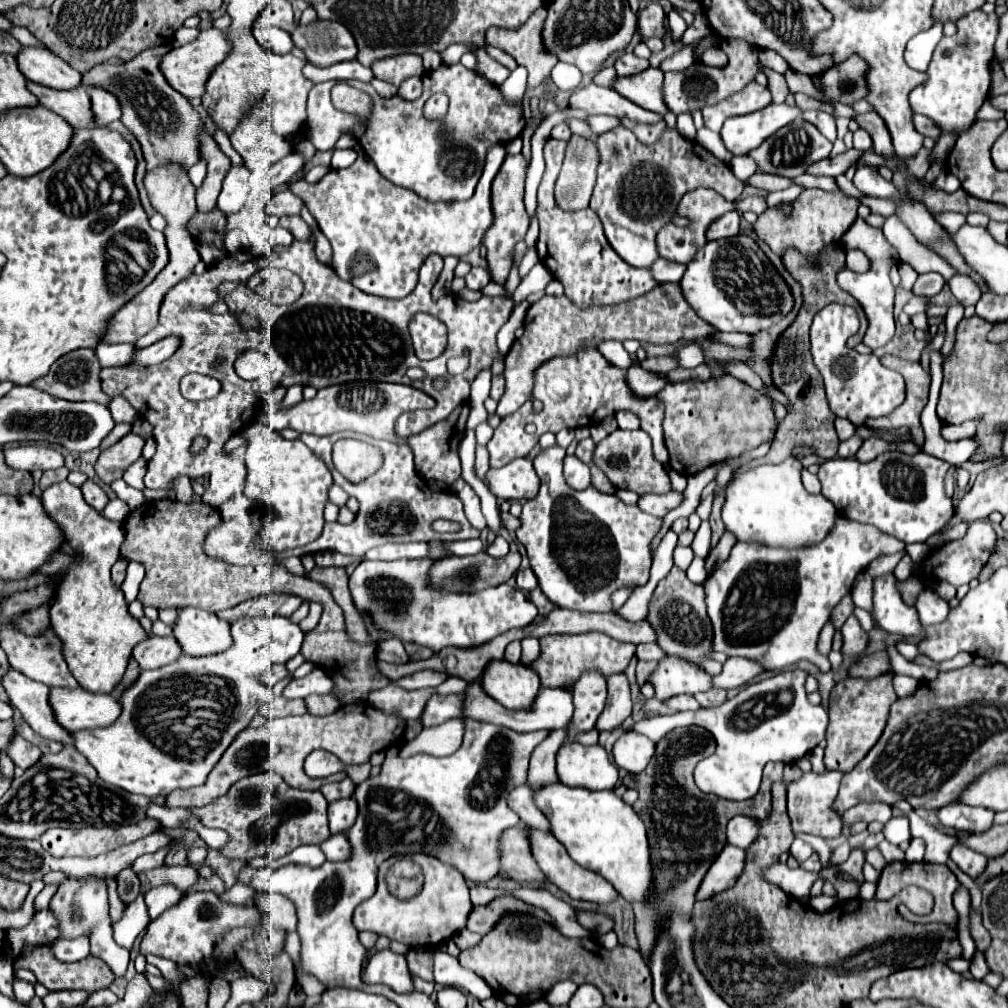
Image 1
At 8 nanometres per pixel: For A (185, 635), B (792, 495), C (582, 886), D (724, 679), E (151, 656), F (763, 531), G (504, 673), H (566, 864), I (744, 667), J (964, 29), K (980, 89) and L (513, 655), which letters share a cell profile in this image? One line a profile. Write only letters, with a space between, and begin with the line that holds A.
A
B F
C H
D I
E
G
J K
L

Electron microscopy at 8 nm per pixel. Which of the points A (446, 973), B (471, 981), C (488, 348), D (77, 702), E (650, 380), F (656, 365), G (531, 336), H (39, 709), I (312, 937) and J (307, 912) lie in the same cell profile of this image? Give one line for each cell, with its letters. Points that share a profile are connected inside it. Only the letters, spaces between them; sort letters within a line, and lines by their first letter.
A B
C
D
E
F
G
H
I J

